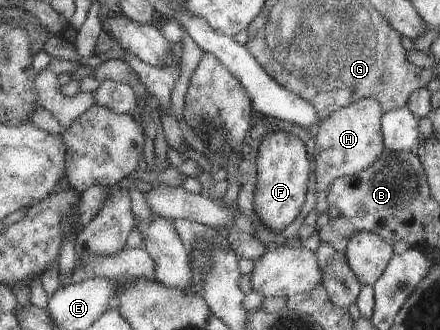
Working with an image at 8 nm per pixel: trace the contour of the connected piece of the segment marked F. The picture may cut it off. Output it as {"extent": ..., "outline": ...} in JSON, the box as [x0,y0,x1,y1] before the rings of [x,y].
{"extent":[254,131,310,231],"outline":[[[270,131],[264,134],[258,146],[257,183],[254,192],[254,209],[258,212],[257,220],[268,229],[282,231],[298,217],[300,208],[306,199],[310,159],[304,141],[298,136],[284,131]]]}

